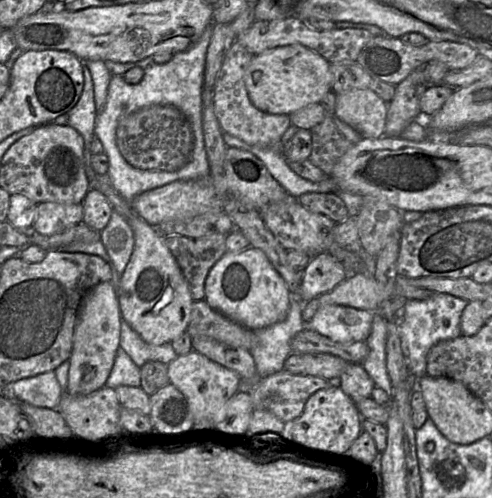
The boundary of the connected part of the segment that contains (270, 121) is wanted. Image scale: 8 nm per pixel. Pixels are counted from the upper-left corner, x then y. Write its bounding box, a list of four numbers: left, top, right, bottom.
[213,41,292,150]

